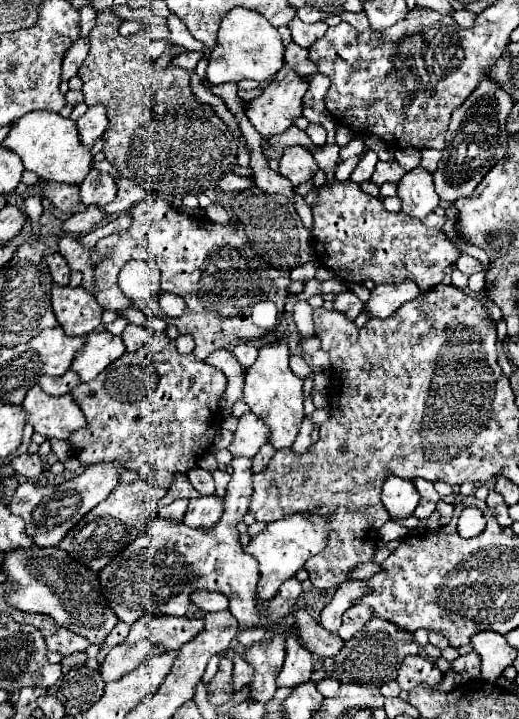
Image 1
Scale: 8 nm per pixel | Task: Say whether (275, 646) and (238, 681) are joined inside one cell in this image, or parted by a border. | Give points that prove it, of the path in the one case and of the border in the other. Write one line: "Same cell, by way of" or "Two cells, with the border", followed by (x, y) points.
Two cells, with the border (241, 653), (242, 657), (254, 667), (254, 677), (252, 677), (249, 685)

